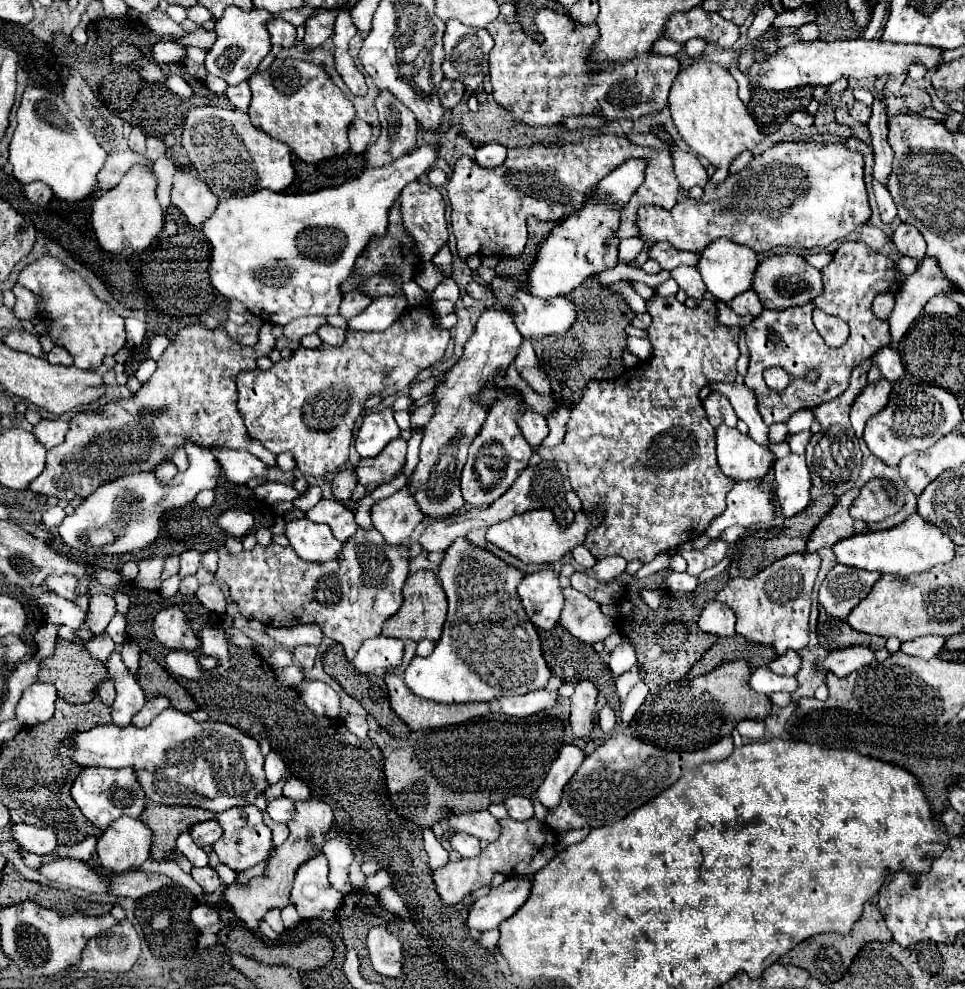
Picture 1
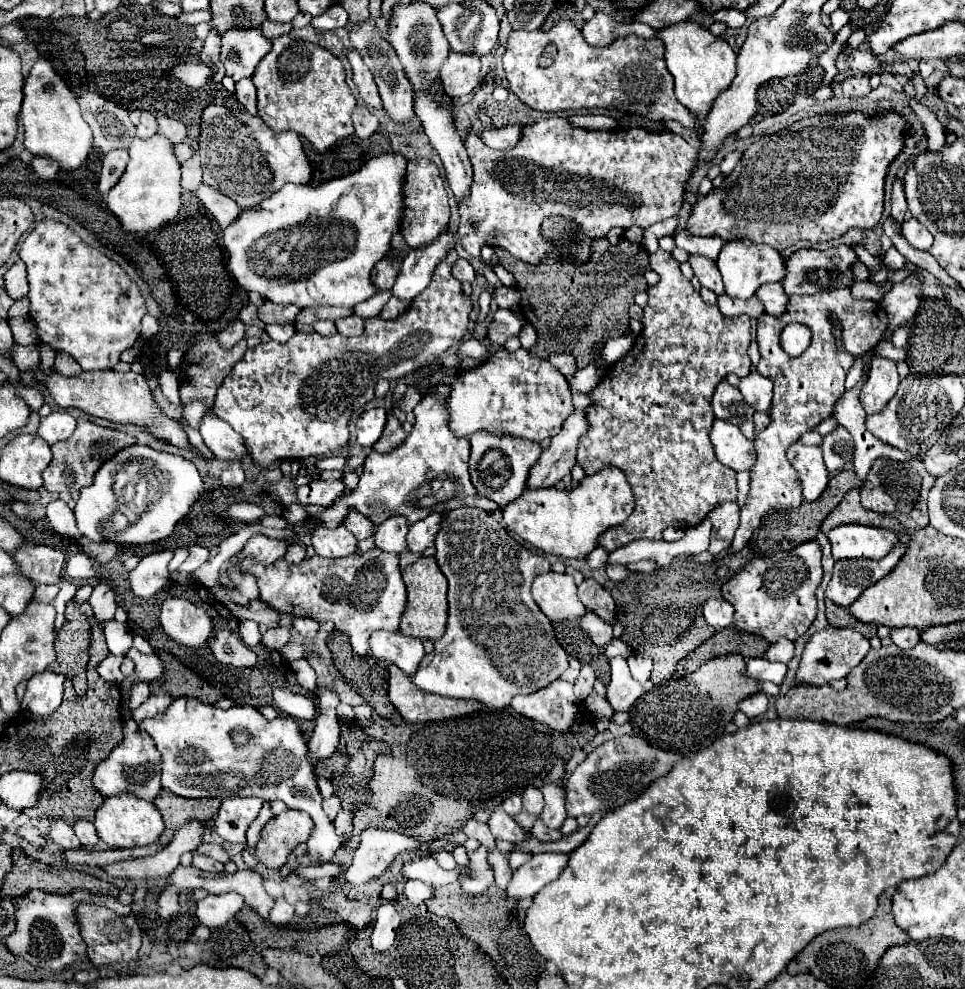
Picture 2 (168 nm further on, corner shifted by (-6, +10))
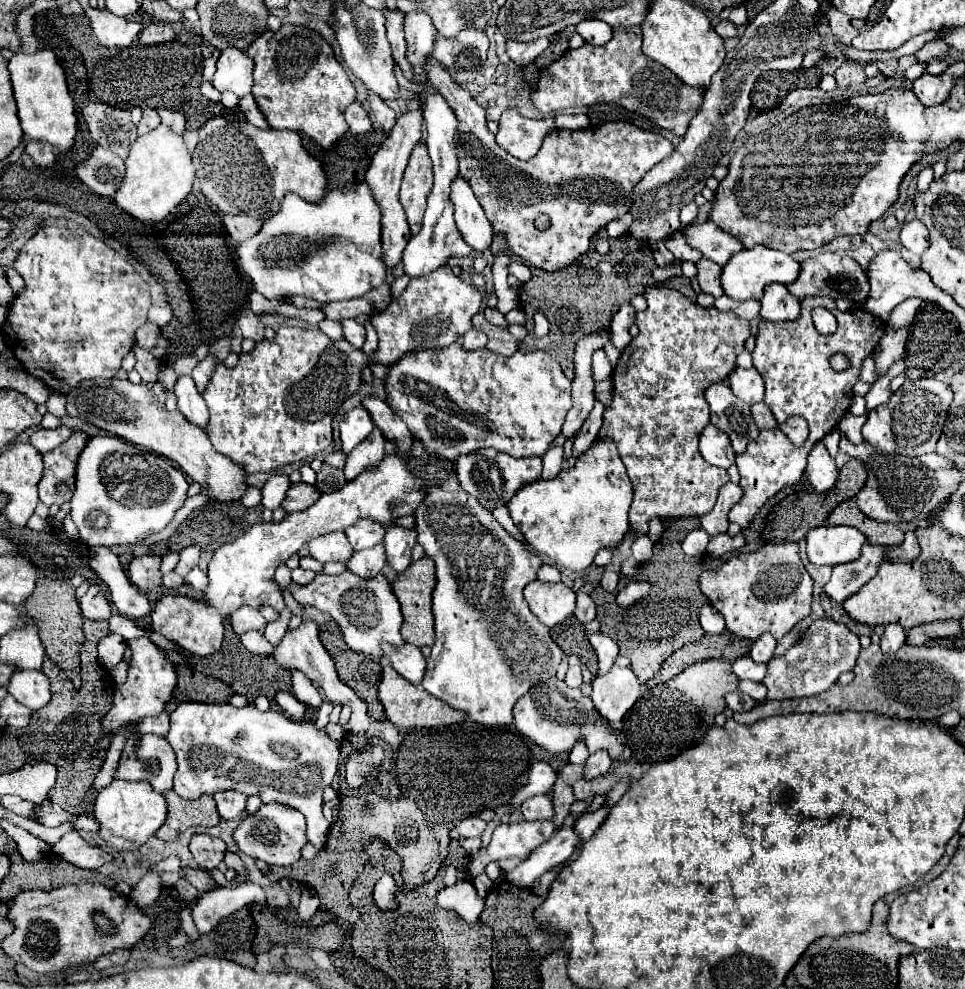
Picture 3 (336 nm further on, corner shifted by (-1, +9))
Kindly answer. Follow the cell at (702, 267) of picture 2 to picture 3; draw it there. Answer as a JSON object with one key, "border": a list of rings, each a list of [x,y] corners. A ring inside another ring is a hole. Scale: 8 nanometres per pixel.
{"border":[[[697,267],[697,281],[701,285],[703,293],[709,293],[713,297],[721,297],[723,289],[721,289],[721,267]]]}

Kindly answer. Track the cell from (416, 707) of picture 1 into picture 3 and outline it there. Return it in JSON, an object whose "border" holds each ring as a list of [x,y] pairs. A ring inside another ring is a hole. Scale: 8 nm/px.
{"border":[[[391,665],[383,667],[383,677],[381,677],[381,683],[379,683],[379,701],[385,705],[387,719],[393,725],[407,727],[407,729],[413,729],[413,727],[445,727],[445,725],[461,723],[461,721],[467,719],[467,715],[463,711],[457,711],[457,709],[449,707],[447,703],[429,695],[423,687],[417,687],[417,685],[409,683]]]}

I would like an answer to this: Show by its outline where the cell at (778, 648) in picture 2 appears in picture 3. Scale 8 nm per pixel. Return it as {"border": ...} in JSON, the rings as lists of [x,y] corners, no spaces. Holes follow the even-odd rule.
{"border":[[[763,633],[761,639],[755,639],[755,641],[753,641],[749,655],[751,655],[751,659],[753,659],[755,663],[767,663],[767,661],[773,657],[775,645],[777,645],[777,641],[773,639],[773,635]]]}

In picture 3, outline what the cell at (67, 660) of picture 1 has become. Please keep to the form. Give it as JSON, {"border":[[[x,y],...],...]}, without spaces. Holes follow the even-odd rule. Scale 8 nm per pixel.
{"border":[[[39,575],[35,591],[25,601],[25,611],[35,619],[39,627],[41,641],[45,645],[45,651],[53,663],[57,663],[67,677],[77,677],[81,669],[79,661],[79,649],[83,645],[83,615],[79,609],[79,601],[75,597],[75,589],[65,579],[51,579],[45,575]]]}

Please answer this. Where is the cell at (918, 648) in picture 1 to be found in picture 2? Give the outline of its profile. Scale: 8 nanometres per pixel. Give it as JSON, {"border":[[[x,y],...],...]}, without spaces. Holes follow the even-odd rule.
{"border":[[[898,628],[898,630],[892,630],[890,636],[892,636],[892,642],[902,648],[910,648],[920,642],[920,632],[916,628]]]}

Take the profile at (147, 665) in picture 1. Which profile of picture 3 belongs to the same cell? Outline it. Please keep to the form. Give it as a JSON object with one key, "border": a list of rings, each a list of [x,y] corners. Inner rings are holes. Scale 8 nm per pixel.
{"border":[[[179,667],[179,683],[165,711],[171,713],[179,703],[185,703],[185,701],[229,703],[231,697],[233,697],[233,691],[229,685],[223,685],[223,681],[215,681],[213,677],[207,677],[189,667]]]}

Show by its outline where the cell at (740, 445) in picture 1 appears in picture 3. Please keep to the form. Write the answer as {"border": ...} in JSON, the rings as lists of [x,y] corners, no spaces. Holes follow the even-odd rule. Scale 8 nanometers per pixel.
{"border":[[[711,423],[701,431],[699,453],[707,463],[715,467],[729,469],[735,463],[735,451],[733,447],[729,447],[729,439],[725,439],[725,433],[717,431],[717,427],[713,427]]]}

